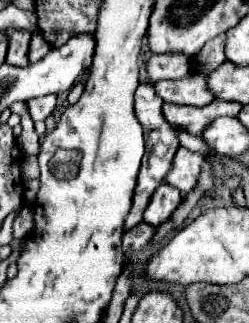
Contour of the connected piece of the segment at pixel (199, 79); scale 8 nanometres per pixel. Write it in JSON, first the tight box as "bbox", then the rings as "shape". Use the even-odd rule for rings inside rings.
{"bbox":[154,73,214,107],"shape":[[[194,73],[194,75],[188,75],[188,79],[158,81],[154,89],[166,103],[200,107],[200,105],[212,103],[214,99],[214,93],[208,89],[206,81],[208,81],[208,75]]]}

